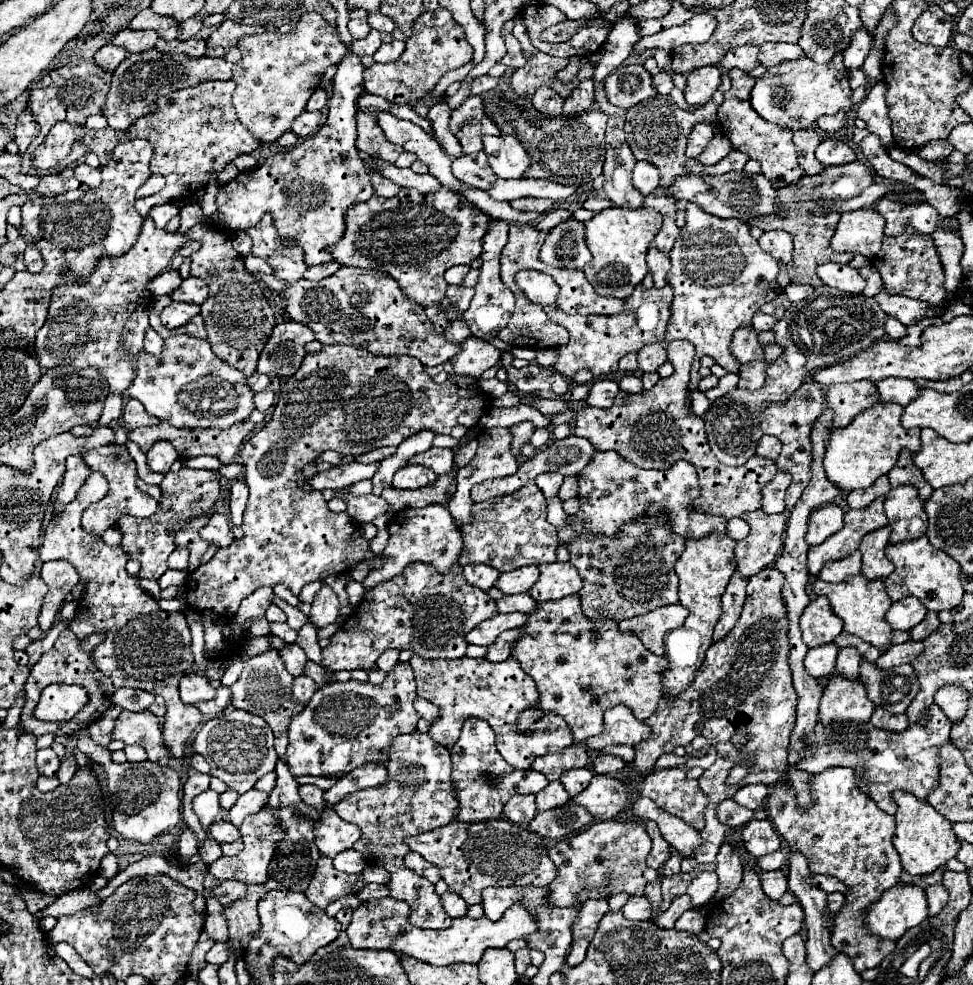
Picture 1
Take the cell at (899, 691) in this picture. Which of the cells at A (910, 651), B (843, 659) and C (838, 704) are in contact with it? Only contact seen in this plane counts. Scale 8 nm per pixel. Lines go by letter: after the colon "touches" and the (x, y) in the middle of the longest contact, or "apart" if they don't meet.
A: touches (889, 668)
B: touches (859, 668)
C: touches (866, 692)

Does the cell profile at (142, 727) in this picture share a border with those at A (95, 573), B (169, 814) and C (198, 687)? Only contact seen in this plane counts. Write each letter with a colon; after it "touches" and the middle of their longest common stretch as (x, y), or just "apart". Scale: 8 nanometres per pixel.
A: touches (163, 742)
B: touches (157, 763)
C: apart

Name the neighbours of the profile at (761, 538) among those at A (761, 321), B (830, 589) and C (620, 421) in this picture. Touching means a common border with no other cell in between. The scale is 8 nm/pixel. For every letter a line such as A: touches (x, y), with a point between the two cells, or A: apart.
A: apart
B: apart
C: touches (749, 511)

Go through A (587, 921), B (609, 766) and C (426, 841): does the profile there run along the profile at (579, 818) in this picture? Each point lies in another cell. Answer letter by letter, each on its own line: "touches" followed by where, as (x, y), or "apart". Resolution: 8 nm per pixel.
A: apart
B: apart
C: touches (534, 832)

